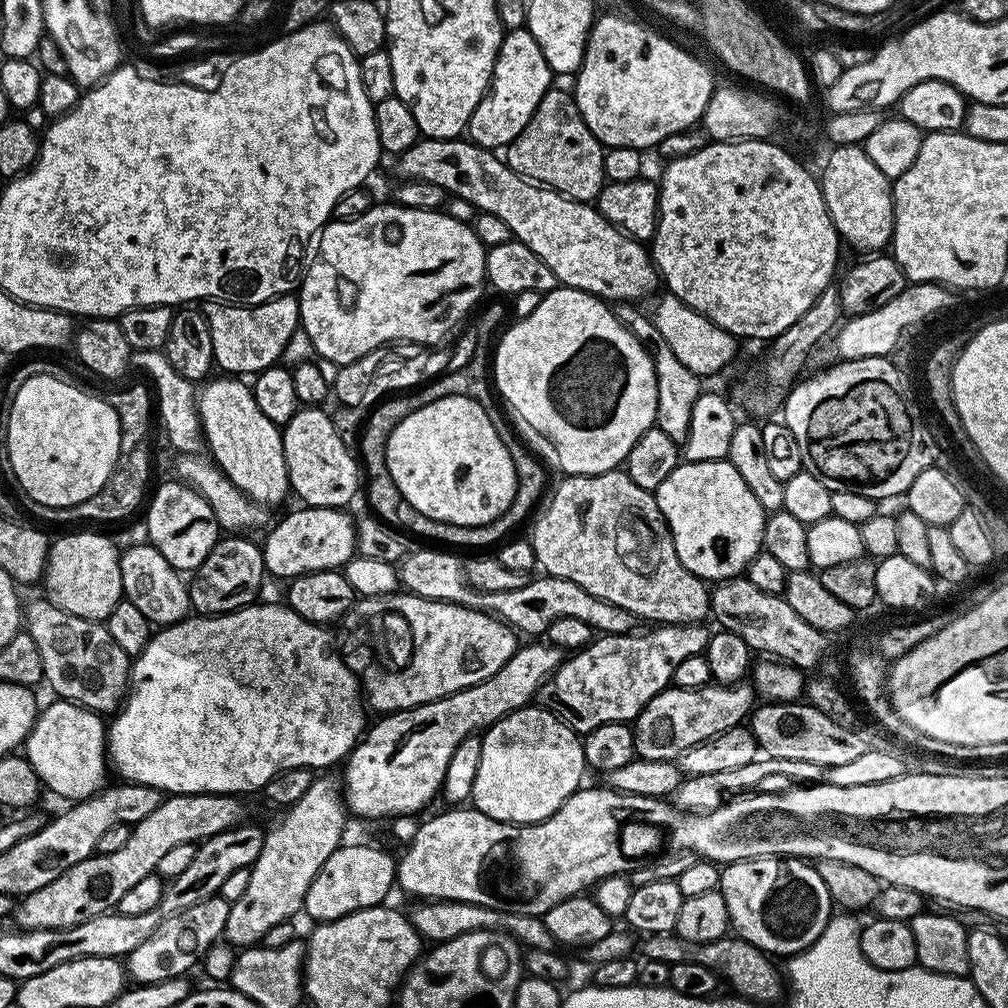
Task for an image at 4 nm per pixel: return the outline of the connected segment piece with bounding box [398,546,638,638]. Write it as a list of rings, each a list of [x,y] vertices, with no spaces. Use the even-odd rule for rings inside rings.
[[[424,546],[421,552],[412,550],[398,564],[398,580],[404,584],[409,593],[420,596],[423,600],[445,600],[448,604],[460,604],[464,608],[474,608],[487,612],[490,616],[504,621],[517,633],[525,632],[528,638],[540,638],[548,631],[548,625],[558,618],[582,618],[591,624],[595,631],[605,635],[631,632],[637,625],[637,617],[632,612],[614,606],[605,600],[598,600],[594,594],[582,590],[574,582],[566,578],[558,578],[547,574],[529,579],[526,586],[518,590],[498,590],[497,592],[479,592],[470,586],[464,573],[465,561],[459,560],[448,550],[435,552],[435,547]]]

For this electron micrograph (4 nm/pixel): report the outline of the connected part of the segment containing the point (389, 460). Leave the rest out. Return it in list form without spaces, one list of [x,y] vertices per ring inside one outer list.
[[[468,394],[443,396],[406,414],[388,436],[384,453],[390,478],[394,478],[412,512],[421,512],[444,524],[477,528],[483,524],[495,525],[511,506],[516,493],[516,471],[513,453],[508,452],[495,422],[488,417],[487,410],[472,399],[476,398]]]

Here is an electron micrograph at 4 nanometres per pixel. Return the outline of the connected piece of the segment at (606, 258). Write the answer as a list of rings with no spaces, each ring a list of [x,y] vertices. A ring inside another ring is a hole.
[[[426,136],[417,140],[414,146],[410,146],[410,150],[395,157],[396,172],[401,181],[434,182],[434,186],[442,186],[442,190],[449,197],[465,200],[480,212],[502,218],[502,222],[510,226],[513,237],[530,246],[530,250],[534,250],[534,254],[538,254],[538,258],[542,258],[542,262],[546,262],[546,266],[554,270],[557,281],[563,287],[590,292],[608,302],[640,302],[640,299],[658,284],[656,265],[652,262],[649,249],[641,241],[620,231],[605,218],[599,207],[583,200],[572,200],[552,188],[523,180],[521,176],[514,174],[514,170],[510,170],[507,162],[496,156],[499,155],[493,149],[478,146],[467,138],[451,140]]]

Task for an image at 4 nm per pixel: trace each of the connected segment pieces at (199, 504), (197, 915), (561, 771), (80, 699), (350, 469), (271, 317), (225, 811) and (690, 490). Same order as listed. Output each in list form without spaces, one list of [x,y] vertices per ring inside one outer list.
[[[176,478],[166,481],[156,493],[154,492],[146,504],[147,539],[177,572],[191,574],[202,566],[206,554],[210,554],[216,541],[221,539],[222,529],[215,518],[214,510],[202,494]]]
[[[220,894],[206,898],[202,902],[194,902],[194,906],[186,906],[178,914],[168,916],[126,958],[126,976],[137,985],[160,983],[166,979],[183,977],[192,967],[199,965],[210,948],[224,935],[226,918],[230,918],[231,903]]]
[[[529,706],[496,721],[483,733],[481,761],[474,778],[471,807],[507,824],[537,824],[550,818],[581,787],[586,765],[584,746],[577,732],[543,706]]]
[[[41,598],[29,608],[27,605],[26,630],[30,638],[34,638],[38,654],[42,654],[44,680],[56,691],[55,695],[59,699],[70,700],[97,714],[113,711],[122,696],[120,672],[129,671],[130,657],[118,646],[103,623],[78,618],[54,606],[51,600]]]
[[[304,406],[296,411],[294,418],[283,425],[284,457],[288,467],[288,483],[293,493],[301,496],[303,503],[309,508],[339,508],[343,509],[356,496],[356,491],[362,488],[362,468],[357,457],[338,438],[338,430],[334,430],[331,415],[320,406]]]
[[[292,294],[275,296],[273,300],[251,306],[208,302],[202,311],[210,326],[210,338],[214,338],[215,367],[224,374],[255,374],[273,367],[283,357],[284,348],[300,324],[300,301]]]
[[[178,792],[169,795],[158,806],[158,810],[142,822],[134,825],[130,838],[123,847],[113,853],[95,853],[88,856],[78,866],[70,866],[50,886],[34,890],[29,896],[19,897],[15,901],[11,923],[21,932],[30,930],[62,930],[90,922],[98,914],[113,911],[122,902],[122,898],[142,878],[156,872],[159,860],[177,846],[199,845],[231,828],[238,828],[249,819],[248,808],[241,797],[226,792]]]
[[[726,458],[723,460],[707,460],[706,462],[682,462],[666,478],[660,487],[656,488],[656,501],[659,510],[668,523],[672,534],[674,550],[696,577],[705,582],[719,582],[739,576],[748,567],[748,563],[762,551],[764,547],[763,532],[766,519],[764,507],[754,498],[750,486],[742,482],[742,474]]]

